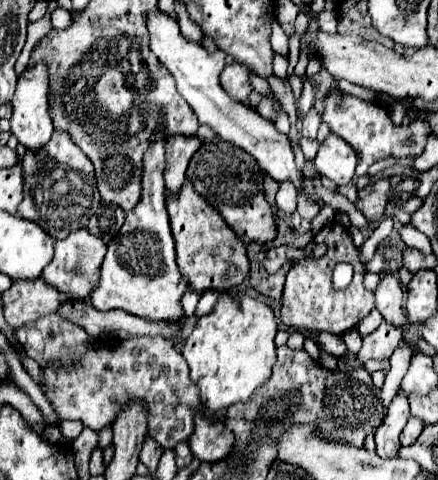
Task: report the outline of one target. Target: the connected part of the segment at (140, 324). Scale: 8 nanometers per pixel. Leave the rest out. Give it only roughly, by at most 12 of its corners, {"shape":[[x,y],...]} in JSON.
{"shape":[[61,304],[61,316],[91,338],[101,332],[175,338],[179,322],[151,322],[125,310],[101,312],[89,304]]}

